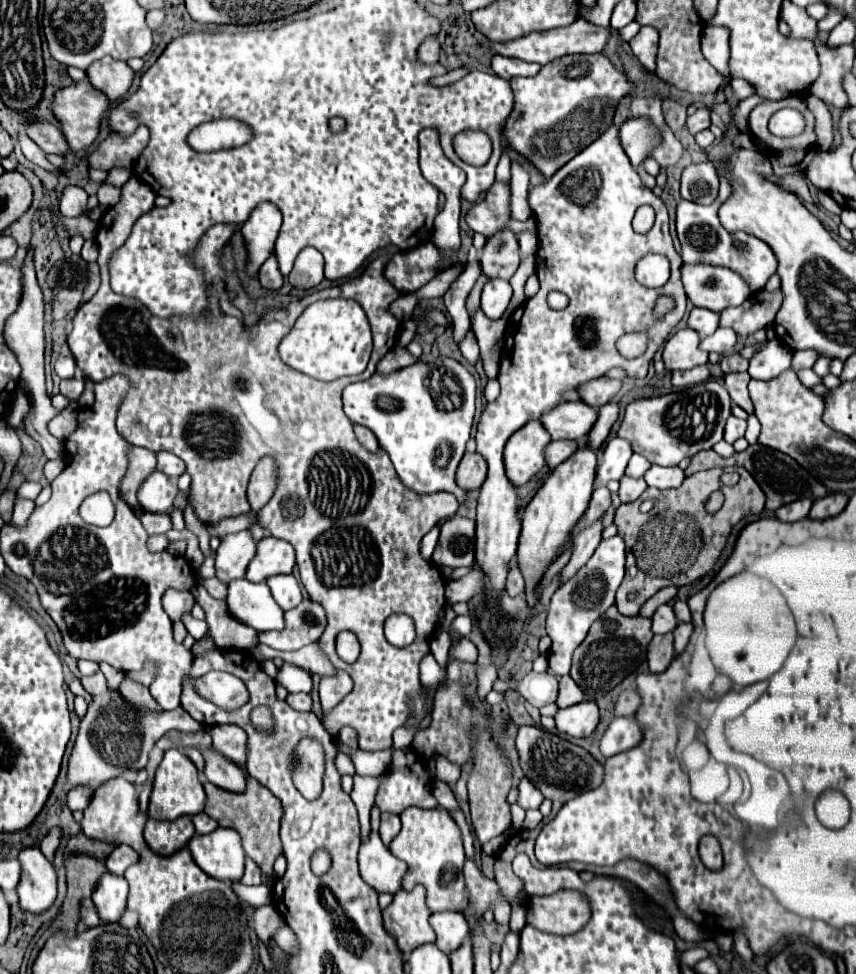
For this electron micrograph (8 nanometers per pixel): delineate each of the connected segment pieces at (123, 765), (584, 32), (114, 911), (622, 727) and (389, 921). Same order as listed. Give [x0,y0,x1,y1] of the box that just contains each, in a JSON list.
[[67,673,201,789],[491,19,611,65],[93,873,129,923],[601,717,643,757],[383,885,435,957]]

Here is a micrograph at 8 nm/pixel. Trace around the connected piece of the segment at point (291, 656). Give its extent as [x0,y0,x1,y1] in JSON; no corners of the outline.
[259,643,335,679]

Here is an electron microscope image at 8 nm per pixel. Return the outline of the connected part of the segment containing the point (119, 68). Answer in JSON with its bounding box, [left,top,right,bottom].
[87,57,135,101]

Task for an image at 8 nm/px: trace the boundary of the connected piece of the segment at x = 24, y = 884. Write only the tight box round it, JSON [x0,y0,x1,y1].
[17,847,57,915]

